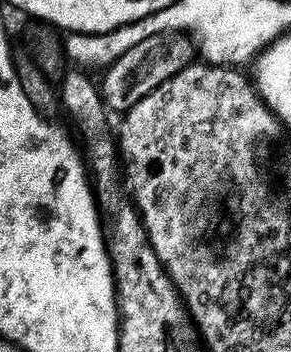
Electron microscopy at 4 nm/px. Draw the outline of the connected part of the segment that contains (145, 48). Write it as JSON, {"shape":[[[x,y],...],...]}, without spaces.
{"shape":[[[176,32],[173,35],[169,33],[159,33],[158,36],[151,36],[143,40],[140,44],[135,44],[134,48],[125,52],[123,56],[119,57],[110,66],[104,69],[103,78],[99,80],[99,89],[101,91],[101,101],[104,103],[108,111],[118,112],[123,114],[134,106],[145,95],[149,95],[159,84],[170,79],[175,72],[182,70],[184,66],[190,65],[197,56],[196,43],[192,40],[190,35],[182,32]]]}

